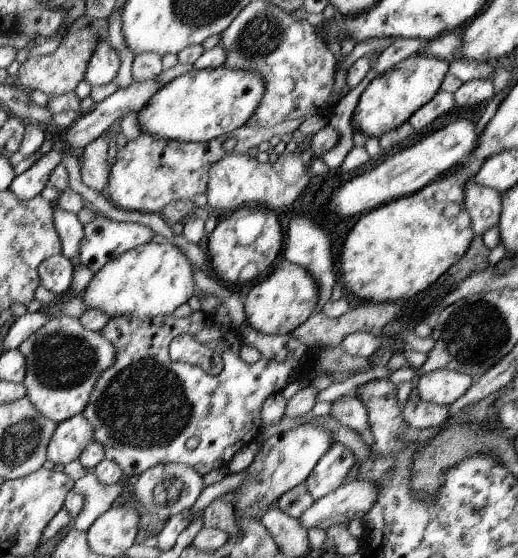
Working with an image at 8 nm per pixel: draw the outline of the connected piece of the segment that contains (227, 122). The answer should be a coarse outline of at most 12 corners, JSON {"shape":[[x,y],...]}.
{"shape":[[192,69],[137,113],[158,139],[209,142],[247,124],[254,70]]}

